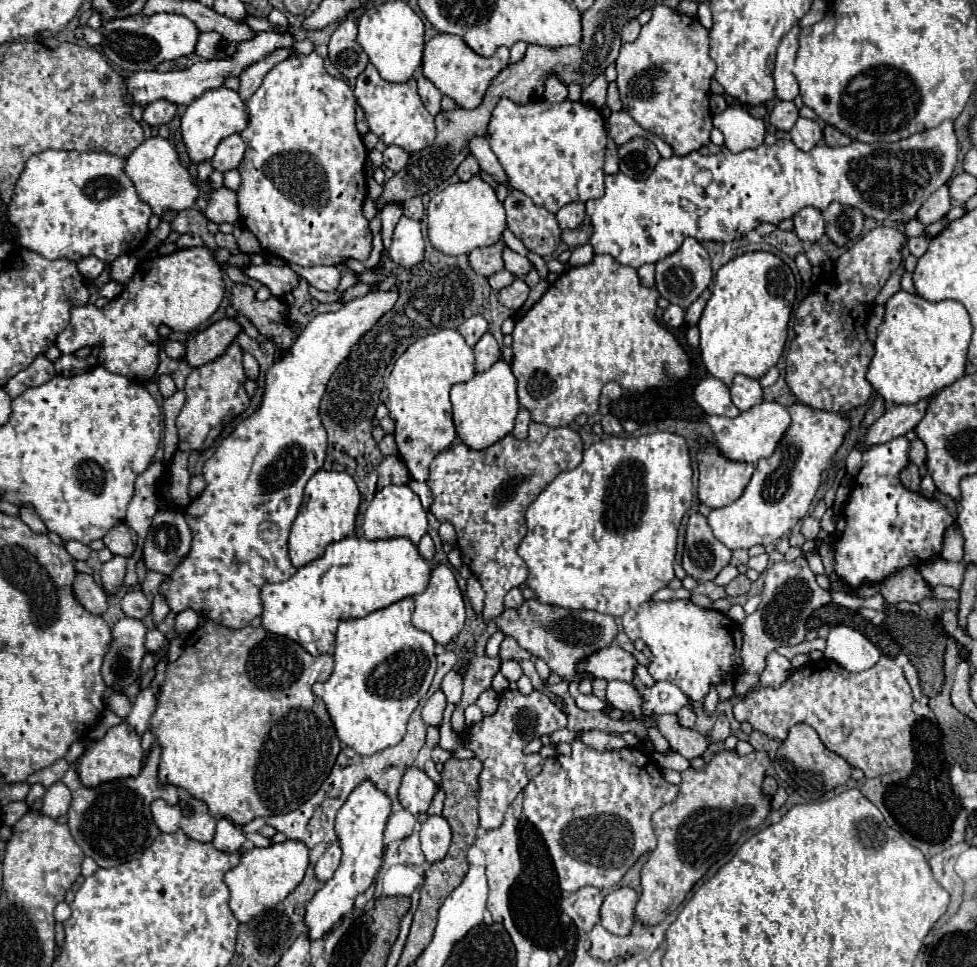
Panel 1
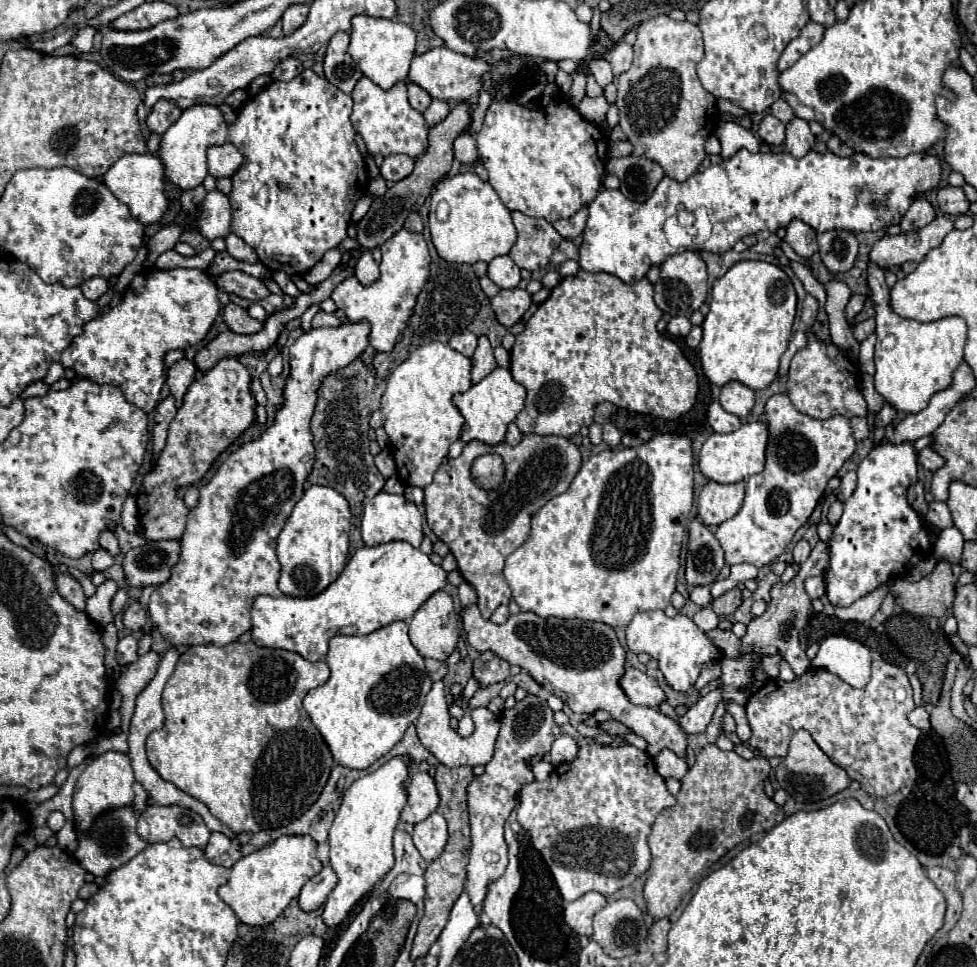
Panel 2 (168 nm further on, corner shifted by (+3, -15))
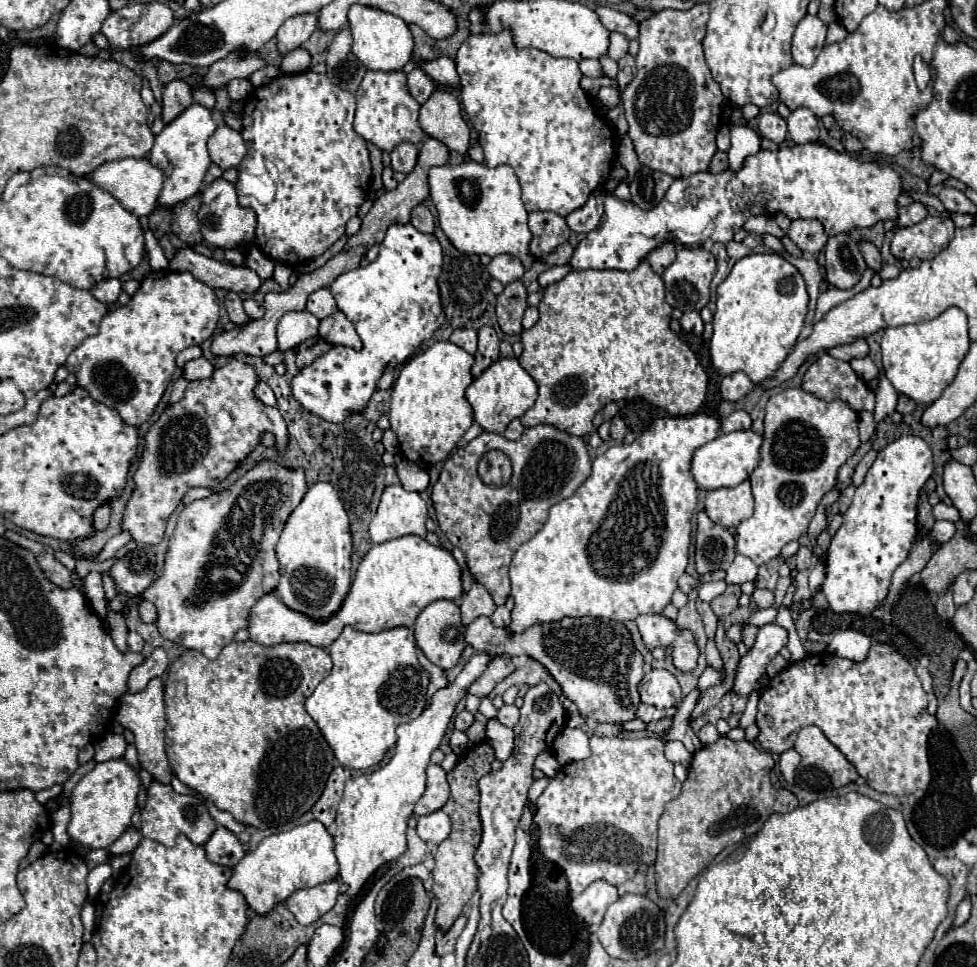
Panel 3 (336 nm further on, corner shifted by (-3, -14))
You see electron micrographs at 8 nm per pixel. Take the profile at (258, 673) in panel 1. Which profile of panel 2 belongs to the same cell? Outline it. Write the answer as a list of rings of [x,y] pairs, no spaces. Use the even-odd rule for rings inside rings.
[[[233,641],[225,647],[189,647],[165,683],[165,725],[147,739],[149,763],[165,781],[205,803],[233,833],[257,833],[289,825],[297,819],[297,805],[317,801],[331,773],[331,751],[301,705],[307,691],[327,679],[329,667],[325,661],[311,663],[299,653],[257,647],[253,641]]]

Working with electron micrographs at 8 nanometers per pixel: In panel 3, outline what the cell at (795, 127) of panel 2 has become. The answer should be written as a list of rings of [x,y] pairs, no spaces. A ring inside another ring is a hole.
[[[797,108],[787,118],[789,124],[789,136],[795,144],[807,144],[817,142],[819,138],[819,120],[809,108]]]

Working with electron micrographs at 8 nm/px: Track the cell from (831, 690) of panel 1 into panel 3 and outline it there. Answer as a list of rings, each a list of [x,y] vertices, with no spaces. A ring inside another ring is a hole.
[[[873,644],[863,662],[837,658],[829,652],[811,654],[789,664],[763,686],[757,742],[771,754],[783,754],[793,748],[801,728],[817,726],[873,790],[905,796],[931,782],[927,740],[937,720],[925,708],[927,694],[913,666],[887,644]]]

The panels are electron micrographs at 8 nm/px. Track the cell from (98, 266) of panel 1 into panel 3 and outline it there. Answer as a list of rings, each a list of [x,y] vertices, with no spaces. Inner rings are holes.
[[[117,278],[103,280],[91,288],[91,294],[103,304],[113,304],[117,300],[119,292],[121,292],[121,282]]]

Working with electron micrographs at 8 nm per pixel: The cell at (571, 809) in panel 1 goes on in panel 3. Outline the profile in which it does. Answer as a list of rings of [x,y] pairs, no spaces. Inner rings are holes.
[[[591,736],[591,756],[587,760],[561,766],[535,802],[533,822],[539,828],[539,848],[543,856],[555,862],[569,882],[571,894],[581,894],[591,882],[603,878],[613,886],[631,880],[641,866],[655,862],[657,820],[665,804],[681,792],[681,782],[673,776],[673,764],[663,756],[663,740],[659,736],[643,736],[635,740]]]

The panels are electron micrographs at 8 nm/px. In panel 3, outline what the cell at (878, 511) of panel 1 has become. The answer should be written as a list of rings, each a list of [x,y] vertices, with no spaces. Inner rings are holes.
[[[901,436],[879,450],[827,550],[827,578],[821,592],[835,612],[869,614],[887,596],[893,570],[907,560],[917,540],[919,490],[931,472],[931,450],[917,436]]]

